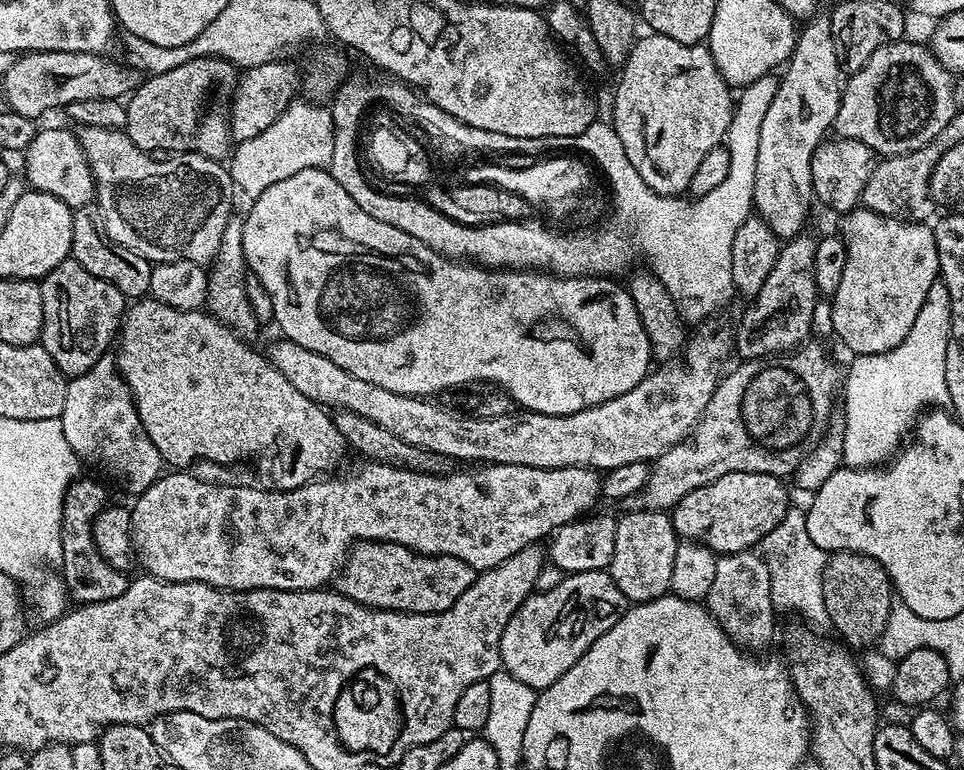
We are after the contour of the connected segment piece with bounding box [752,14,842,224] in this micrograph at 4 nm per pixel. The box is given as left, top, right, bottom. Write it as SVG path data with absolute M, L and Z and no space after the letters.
M817 15L799 29L792 56L787 60L783 72L784 76L779 77L780 85L774 94L774 102L770 102L766 119L762 122L762 131L758 133L758 172L754 174L752 190L755 215L768 224L772 220L776 184L812 184L812 159L816 147L824 143L836 123L839 95L816 96L816 84L824 88L827 84L839 85L842 80L836 39L832 36L827 15Z

